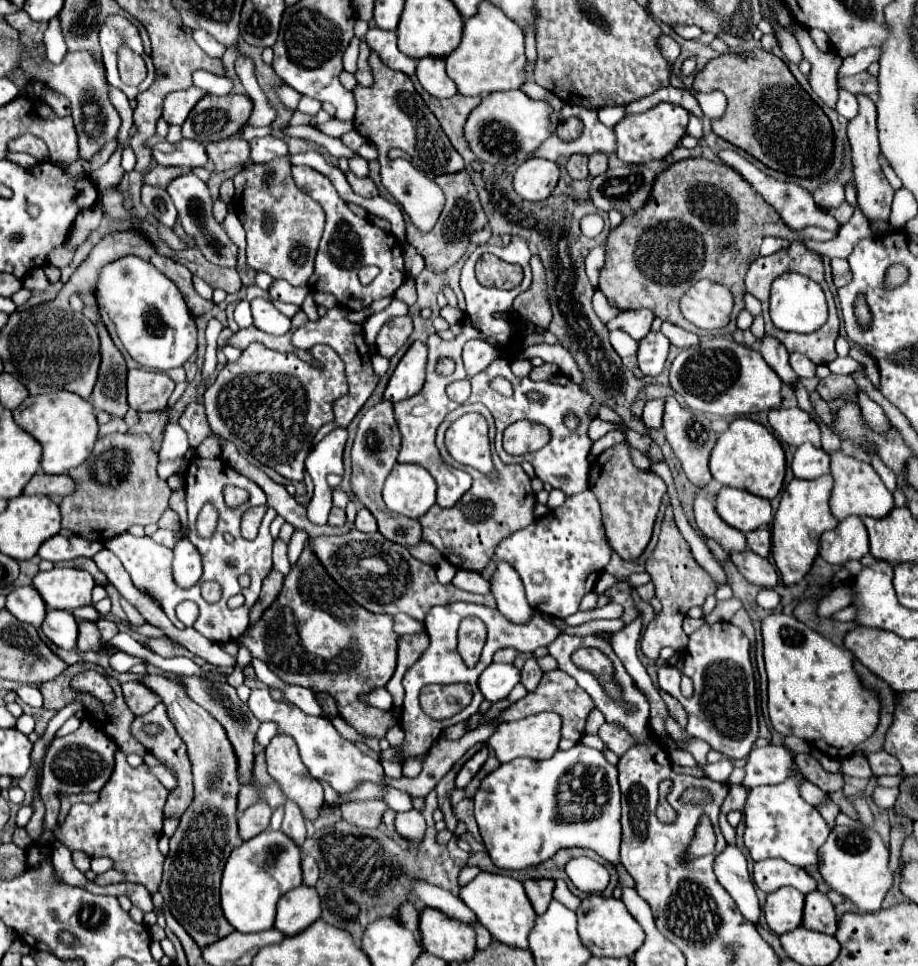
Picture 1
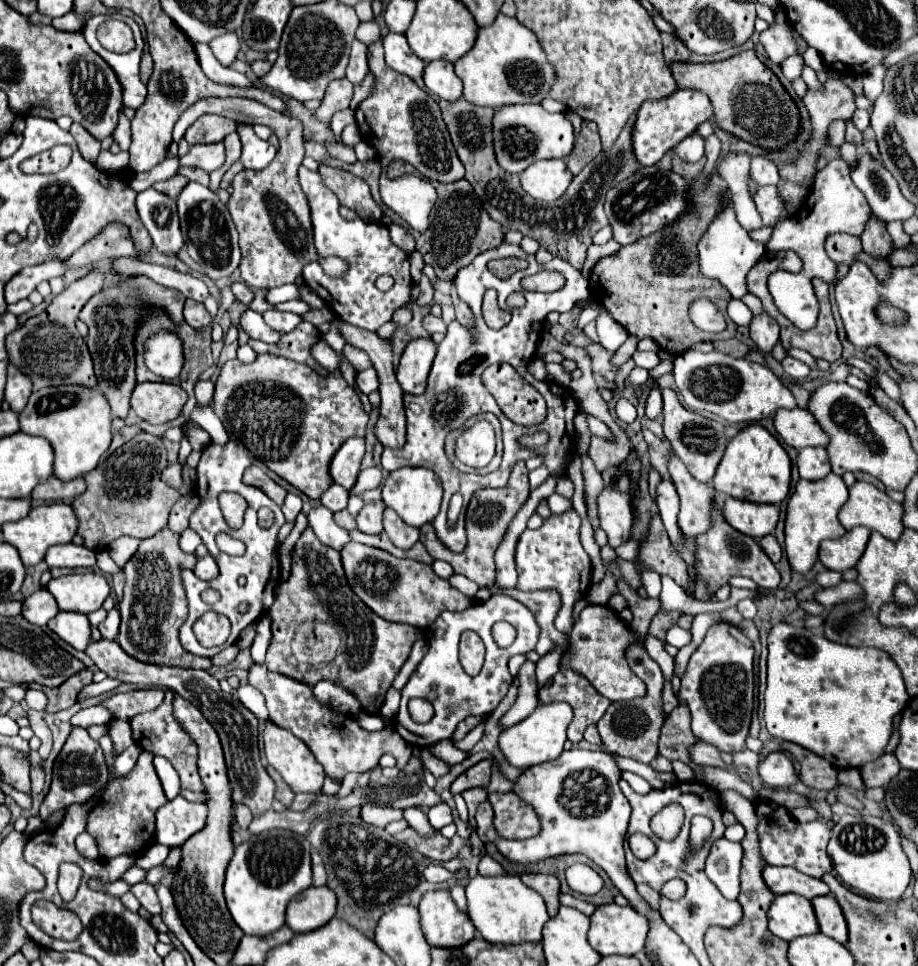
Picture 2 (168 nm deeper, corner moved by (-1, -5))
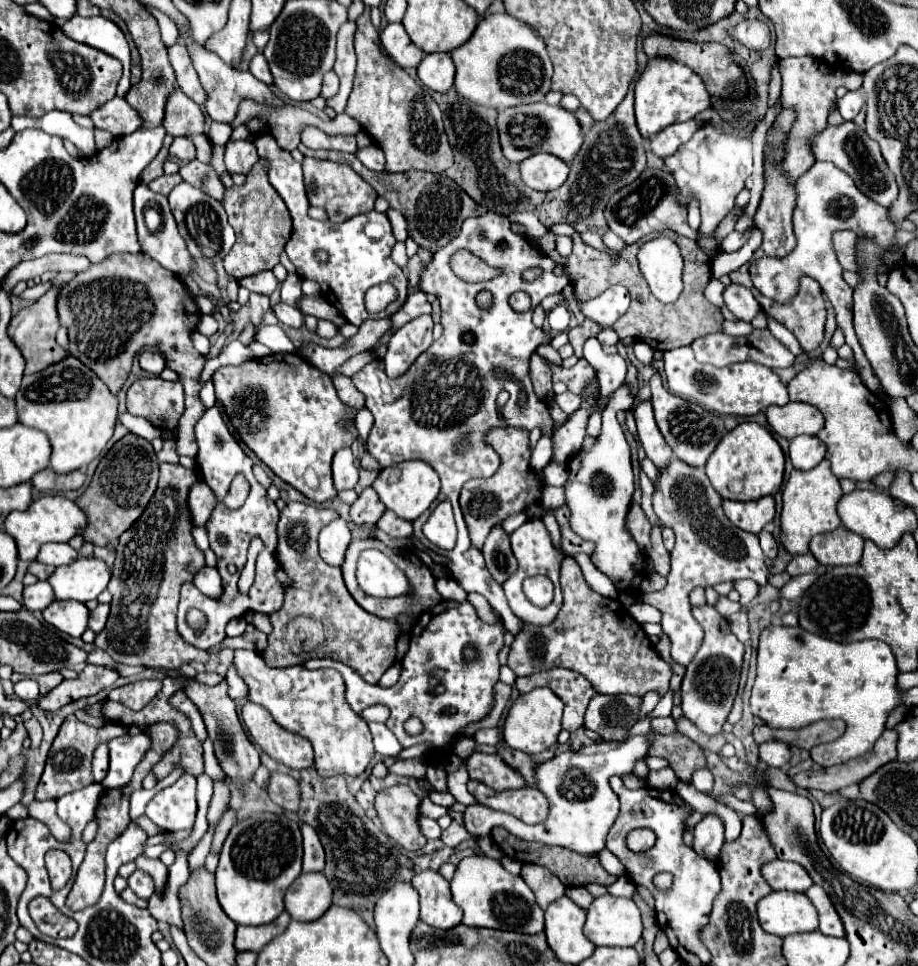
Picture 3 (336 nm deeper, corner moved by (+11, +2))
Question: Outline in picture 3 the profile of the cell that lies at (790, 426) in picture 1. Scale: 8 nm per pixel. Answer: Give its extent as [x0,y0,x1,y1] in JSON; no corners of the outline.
[765,401,823,439]

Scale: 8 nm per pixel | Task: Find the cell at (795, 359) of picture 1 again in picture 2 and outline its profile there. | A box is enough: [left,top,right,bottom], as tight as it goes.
[781,356,809,380]

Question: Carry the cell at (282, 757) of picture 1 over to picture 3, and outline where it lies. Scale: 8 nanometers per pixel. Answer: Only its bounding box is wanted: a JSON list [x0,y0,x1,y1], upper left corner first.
[241,701,313,771]

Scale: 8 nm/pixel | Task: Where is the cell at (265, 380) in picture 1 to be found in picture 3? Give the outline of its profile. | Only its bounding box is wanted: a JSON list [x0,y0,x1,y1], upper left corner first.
[213,355,357,503]

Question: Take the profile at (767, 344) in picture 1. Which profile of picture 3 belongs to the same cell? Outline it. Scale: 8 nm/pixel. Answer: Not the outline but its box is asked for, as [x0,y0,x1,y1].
[723,285,761,323]

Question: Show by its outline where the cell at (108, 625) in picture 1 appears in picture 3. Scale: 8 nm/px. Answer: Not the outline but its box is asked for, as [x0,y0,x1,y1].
[89,605,109,633]

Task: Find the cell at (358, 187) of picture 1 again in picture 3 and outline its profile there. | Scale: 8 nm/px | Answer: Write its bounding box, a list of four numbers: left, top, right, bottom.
[303,157,377,223]

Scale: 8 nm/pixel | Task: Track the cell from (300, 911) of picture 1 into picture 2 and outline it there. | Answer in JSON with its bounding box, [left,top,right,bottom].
[287,886,337,932]

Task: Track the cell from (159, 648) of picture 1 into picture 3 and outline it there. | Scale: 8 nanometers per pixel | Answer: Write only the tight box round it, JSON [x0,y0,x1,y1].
[95,463,209,669]

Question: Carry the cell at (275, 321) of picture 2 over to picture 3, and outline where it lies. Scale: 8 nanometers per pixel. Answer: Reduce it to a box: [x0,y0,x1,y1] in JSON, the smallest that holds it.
[273,303,303,327]

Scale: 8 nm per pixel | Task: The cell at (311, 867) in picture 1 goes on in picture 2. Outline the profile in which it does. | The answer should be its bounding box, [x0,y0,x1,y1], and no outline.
[313,852,327,886]

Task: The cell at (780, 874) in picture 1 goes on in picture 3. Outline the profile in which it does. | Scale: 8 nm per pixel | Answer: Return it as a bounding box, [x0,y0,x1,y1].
[761,859,813,891]

